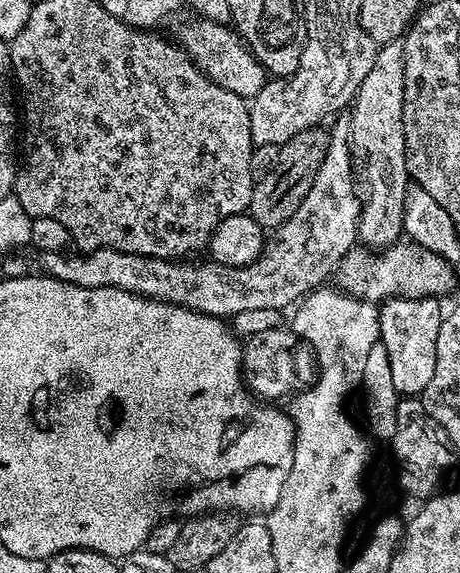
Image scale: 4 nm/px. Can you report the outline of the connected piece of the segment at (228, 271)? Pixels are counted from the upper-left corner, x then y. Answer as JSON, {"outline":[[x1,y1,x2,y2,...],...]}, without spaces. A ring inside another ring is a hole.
{"outline":[[347,119,334,122,335,129,330,130,329,147,325,151,325,159,321,159,321,167,317,167,317,179,313,179,313,187,309,187,309,195,293,211,293,215,274,230,275,237,266,242,262,255,245,267,229,267,218,265,215,261,204,259,172,259,170,257,146,257,133,255,125,251,98,249,92,253,79,251,67,253,44,253,41,260,50,276,59,281,68,281,81,287,117,287,130,293,139,293,143,297,151,297,155,301,168,301,198,313,208,313,211,317,232,319,241,311,260,310,261,308,277,308,286,310,286,305,294,306,308,293,320,288,323,281,338,268,343,256,356,248,359,236,359,214,361,212,361,193,355,189,355,169,351,166,353,150,351,148,351,123]]}

